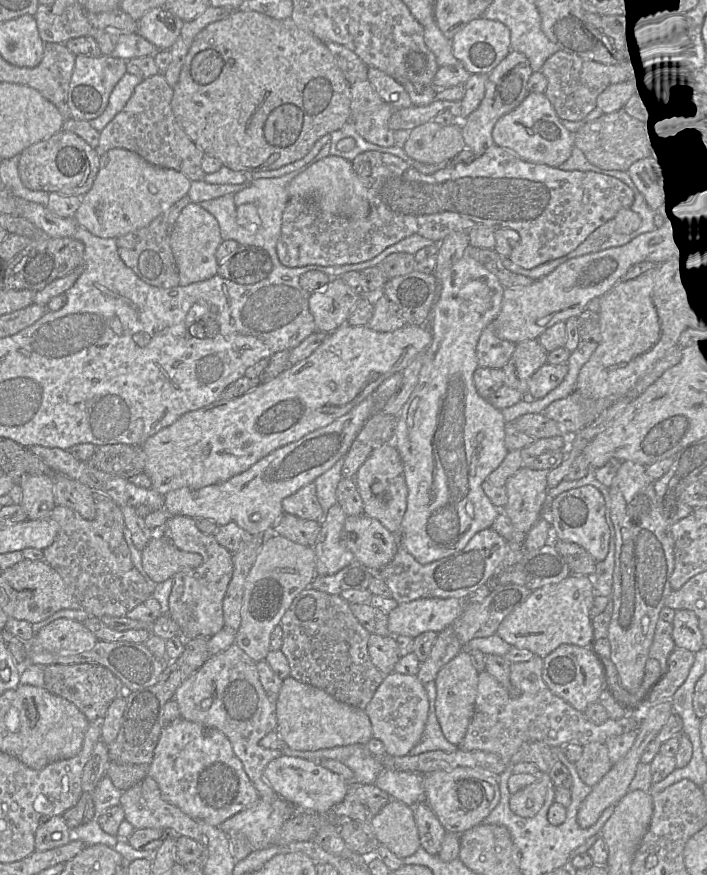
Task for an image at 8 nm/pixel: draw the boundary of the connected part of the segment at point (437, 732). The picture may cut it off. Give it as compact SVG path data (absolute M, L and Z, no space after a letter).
M435 681L424 685L429 699L429 714L420 741L410 750L409 755L418 755L430 751L456 752L458 746L446 740L436 716L436 686Z

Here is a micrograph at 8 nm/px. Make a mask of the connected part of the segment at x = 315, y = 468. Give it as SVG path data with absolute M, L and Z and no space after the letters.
M372 395L331 424L312 431L299 440L277 448L246 471L227 481L200 489L182 487L165 495L164 506L151 511L144 519L152 531L160 531L171 516L209 519L218 526L235 523L250 534L270 534L284 514L282 500L301 487L314 482L339 459L344 458L353 441L374 412Z

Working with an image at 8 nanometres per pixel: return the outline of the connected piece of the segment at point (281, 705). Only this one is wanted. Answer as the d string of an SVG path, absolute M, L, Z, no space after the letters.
M291 675L282 681L276 709L276 731L284 745L293 750L316 751L351 744L366 745L373 738L365 710L336 700L324 690L302 683Z

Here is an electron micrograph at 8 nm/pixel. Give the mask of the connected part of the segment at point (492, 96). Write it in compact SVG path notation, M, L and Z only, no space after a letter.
M511 50L487 75L484 98L479 106L462 121L461 127L465 148L471 149L476 157L481 156L494 145L492 130L498 119L518 107L529 93L528 80L532 73L527 57L521 52Z

